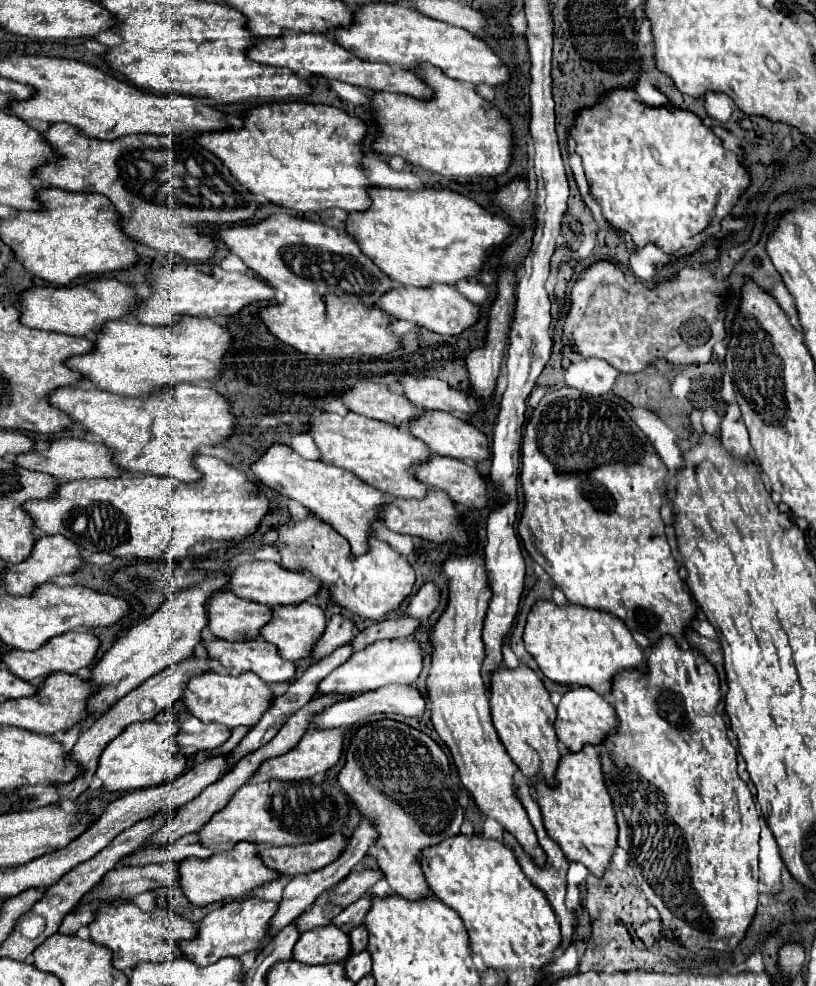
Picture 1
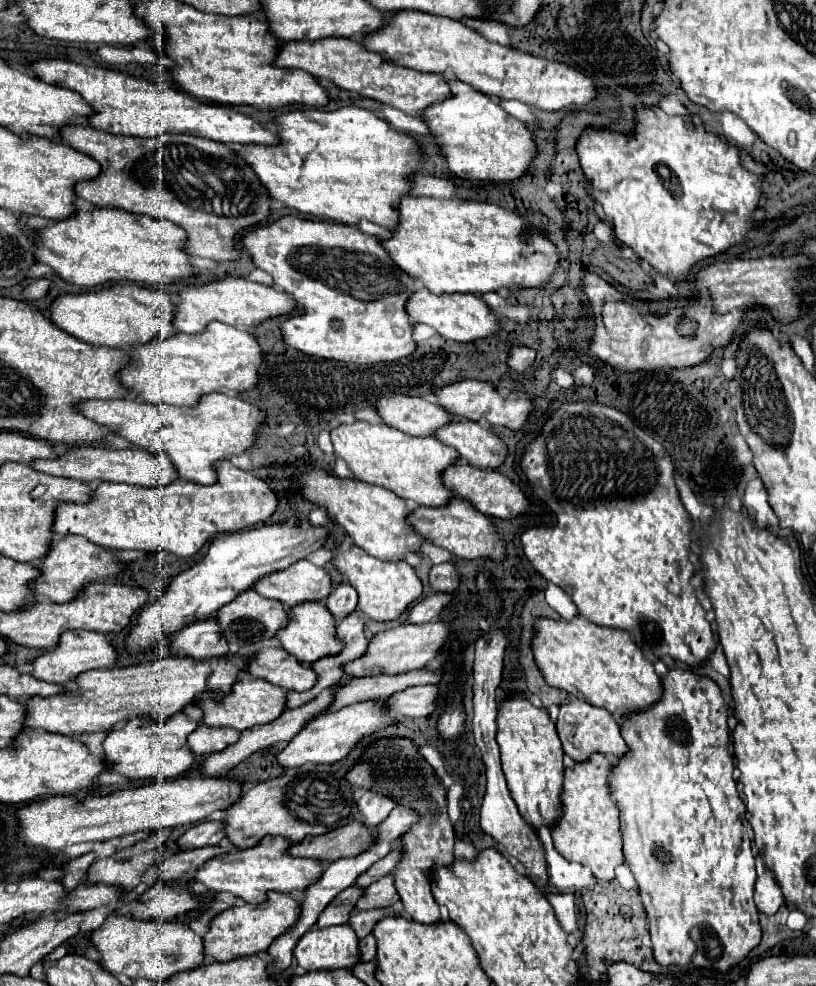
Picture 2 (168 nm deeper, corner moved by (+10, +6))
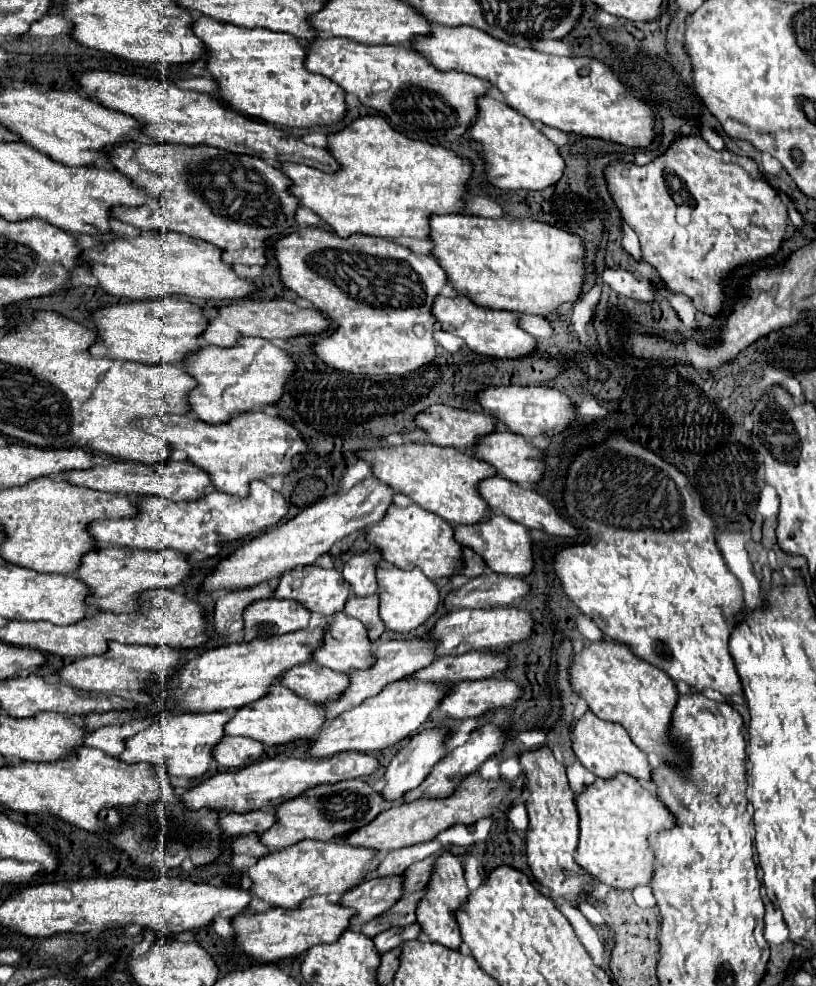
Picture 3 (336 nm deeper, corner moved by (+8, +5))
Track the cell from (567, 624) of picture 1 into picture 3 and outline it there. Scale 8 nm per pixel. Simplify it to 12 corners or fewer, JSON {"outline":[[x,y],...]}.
{"outline":[[603,638],[571,656],[569,684],[643,752],[667,742],[679,696],[663,670]]}

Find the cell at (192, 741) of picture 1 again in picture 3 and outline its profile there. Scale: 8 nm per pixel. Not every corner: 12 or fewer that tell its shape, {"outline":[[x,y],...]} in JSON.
{"outline":[[223,736],[213,760],[223,768],[253,764],[263,754],[257,740]]}

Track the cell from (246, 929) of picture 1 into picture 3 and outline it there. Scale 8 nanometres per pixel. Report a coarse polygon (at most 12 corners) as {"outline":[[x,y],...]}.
{"outline":[[327,896],[232,920],[259,964],[335,942],[353,910]]}

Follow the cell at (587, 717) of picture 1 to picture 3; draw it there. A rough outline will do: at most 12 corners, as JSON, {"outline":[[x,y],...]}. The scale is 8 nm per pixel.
{"outline":[[591,710],[571,748],[595,776],[651,778],[647,754],[617,722]]}

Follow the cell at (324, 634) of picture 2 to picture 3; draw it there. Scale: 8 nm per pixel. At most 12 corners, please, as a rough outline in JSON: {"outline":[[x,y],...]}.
{"outline":[[345,612],[331,616],[311,656],[351,672],[371,664],[367,628]]}

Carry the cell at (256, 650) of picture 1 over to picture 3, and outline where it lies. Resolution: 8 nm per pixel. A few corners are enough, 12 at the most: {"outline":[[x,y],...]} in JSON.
{"outline":[[313,660],[293,666],[279,684],[321,704],[347,688],[347,674]]}

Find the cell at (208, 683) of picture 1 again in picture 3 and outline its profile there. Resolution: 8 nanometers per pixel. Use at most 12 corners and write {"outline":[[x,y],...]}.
{"outline":[[275,684],[235,710],[225,734],[273,744],[313,738],[325,714]]}

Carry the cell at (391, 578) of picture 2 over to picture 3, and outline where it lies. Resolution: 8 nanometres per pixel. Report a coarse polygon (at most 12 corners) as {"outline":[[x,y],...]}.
{"outline":[[377,568],[379,616],[393,632],[421,626],[439,604],[419,570]]}

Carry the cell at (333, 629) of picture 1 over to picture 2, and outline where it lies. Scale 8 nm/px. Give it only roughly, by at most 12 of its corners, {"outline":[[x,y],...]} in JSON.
{"outline":[[341,581],[327,597],[335,621],[357,607],[357,591]]}

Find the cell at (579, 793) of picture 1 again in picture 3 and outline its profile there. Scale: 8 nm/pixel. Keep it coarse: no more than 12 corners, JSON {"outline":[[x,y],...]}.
{"outline":[[629,774],[577,794],[575,862],[625,890],[649,884],[647,836],[673,824]]}

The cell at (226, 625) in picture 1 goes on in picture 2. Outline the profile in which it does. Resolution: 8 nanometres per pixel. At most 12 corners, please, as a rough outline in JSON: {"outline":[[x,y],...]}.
{"outline":[[253,589],[221,607],[229,643],[255,645],[287,625],[287,607]]}

